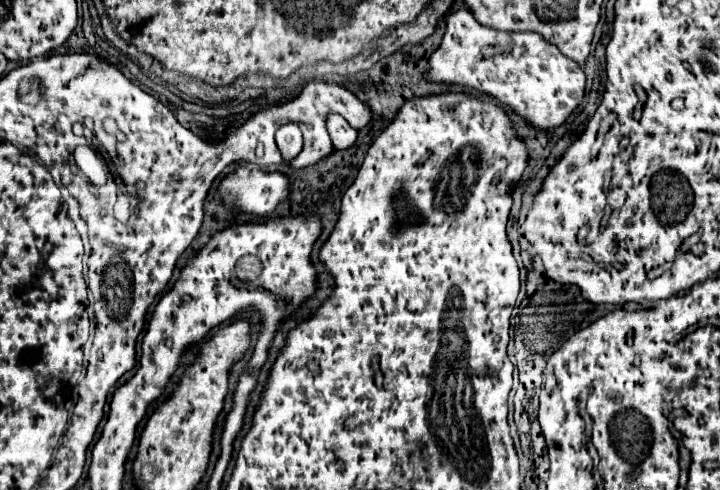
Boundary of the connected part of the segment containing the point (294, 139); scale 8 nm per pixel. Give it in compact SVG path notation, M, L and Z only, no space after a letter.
M294 124L282 126L276 132L276 146L286 162L293 160L302 150L303 137L302 133Z

